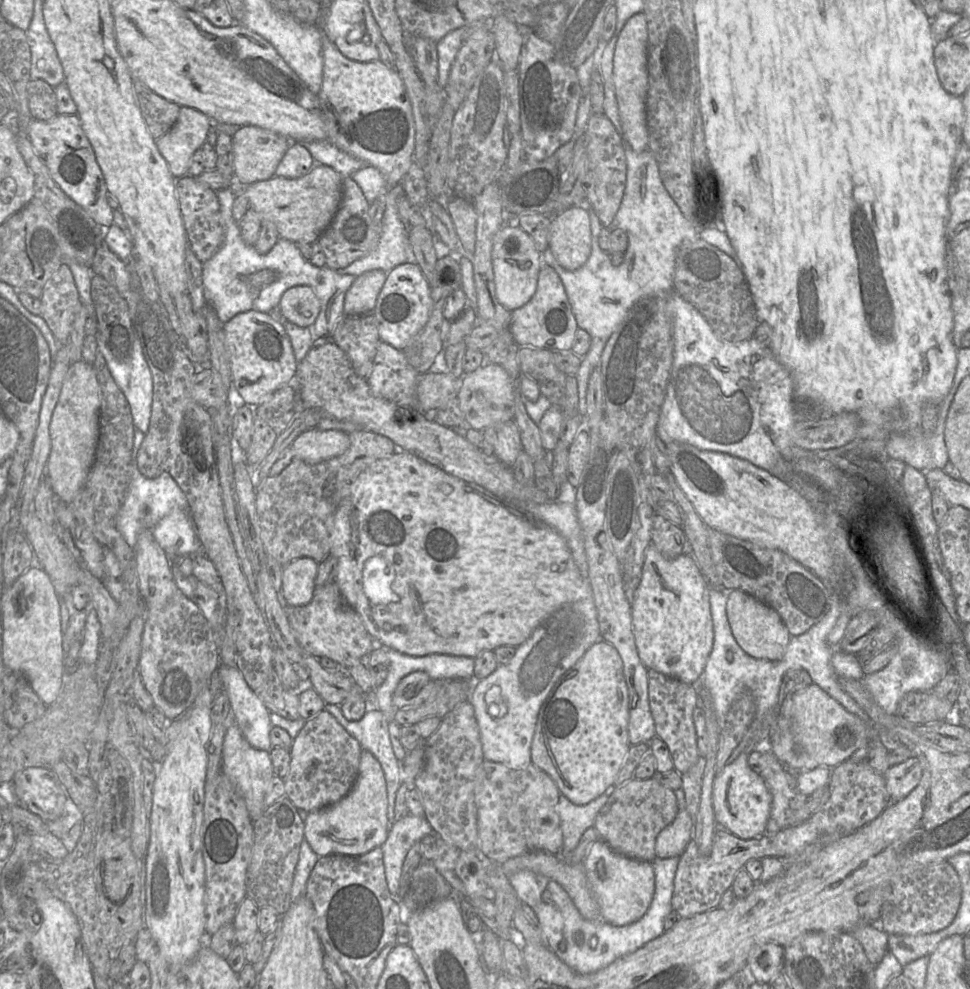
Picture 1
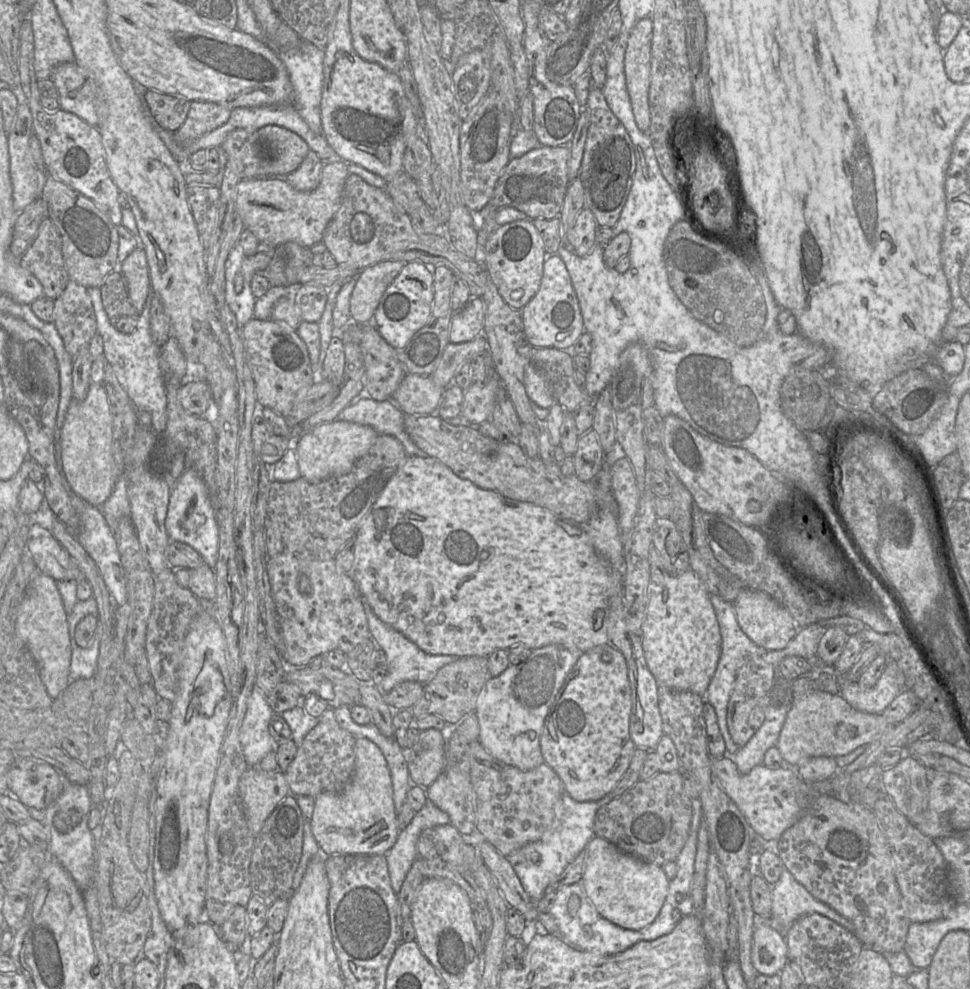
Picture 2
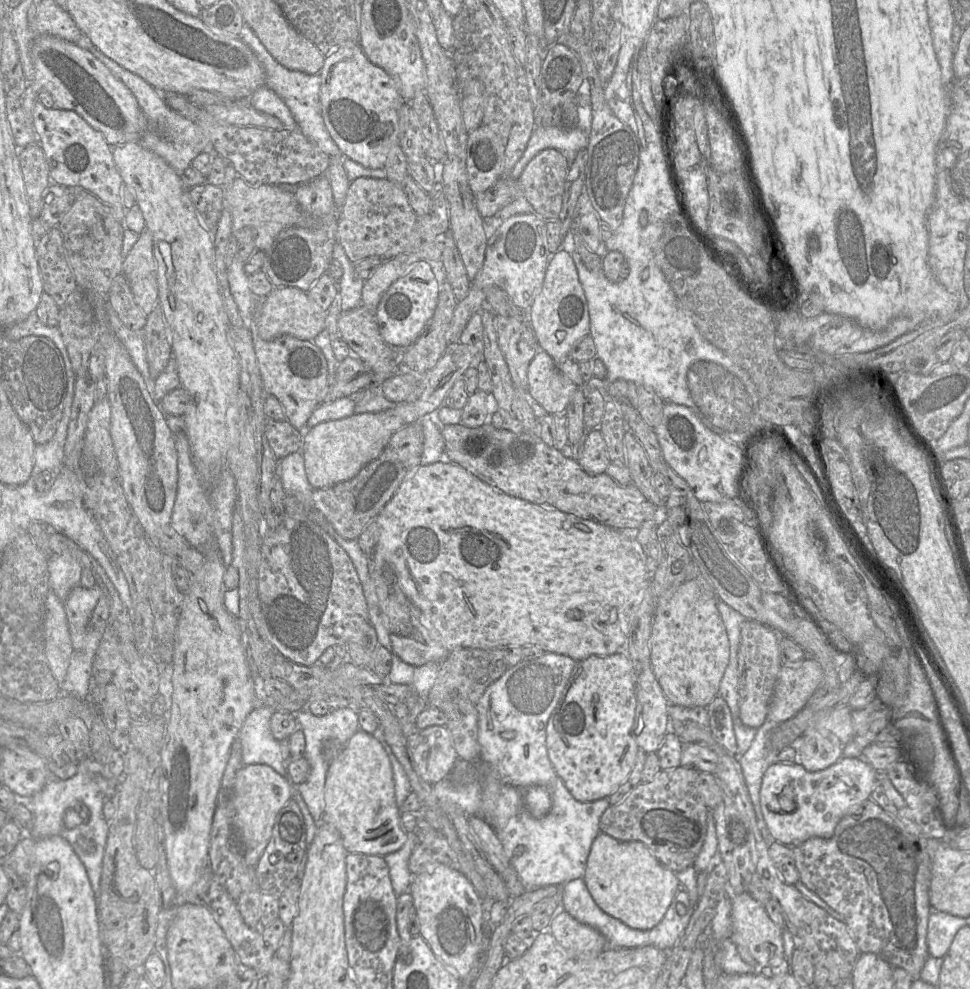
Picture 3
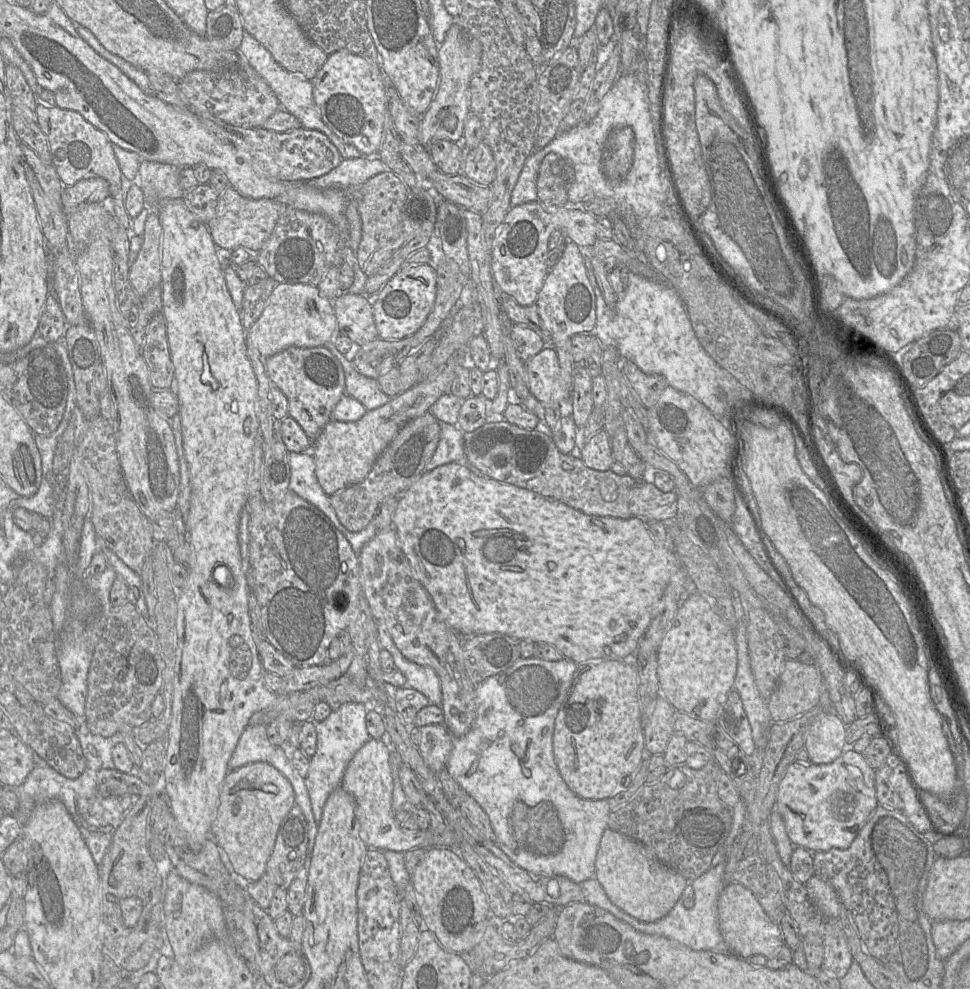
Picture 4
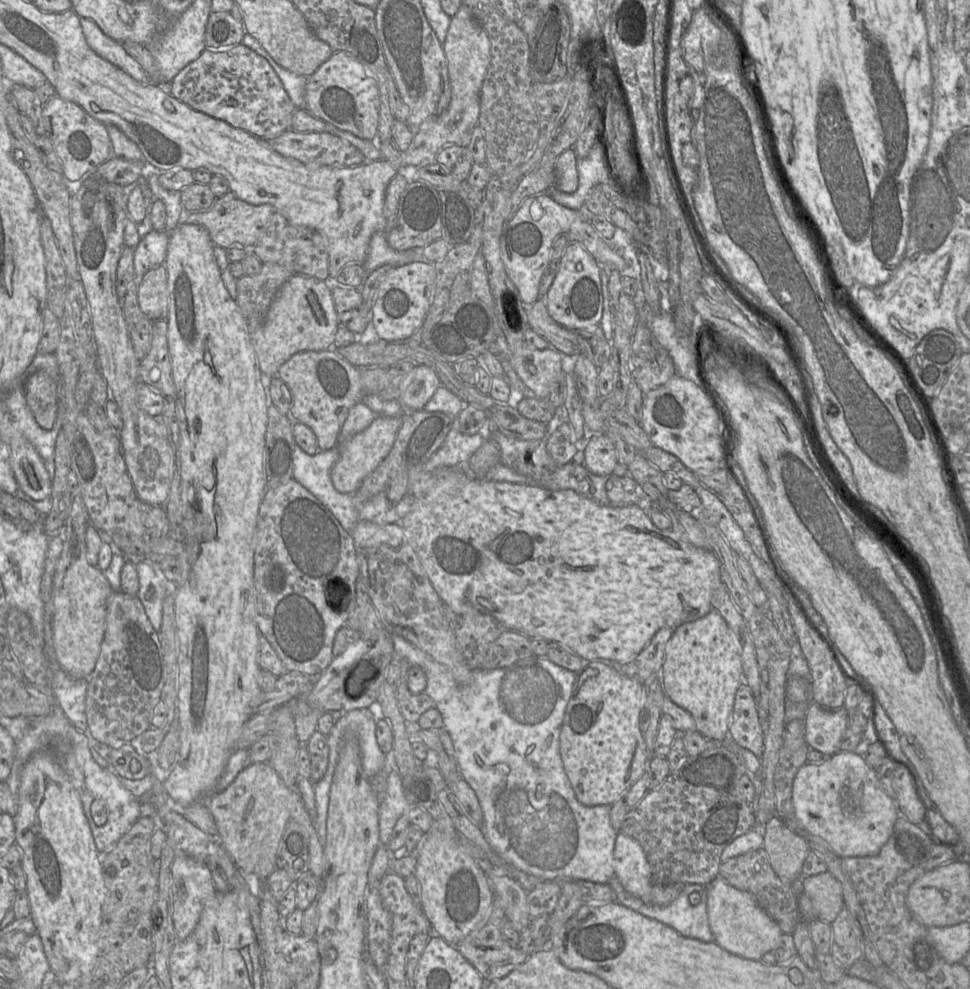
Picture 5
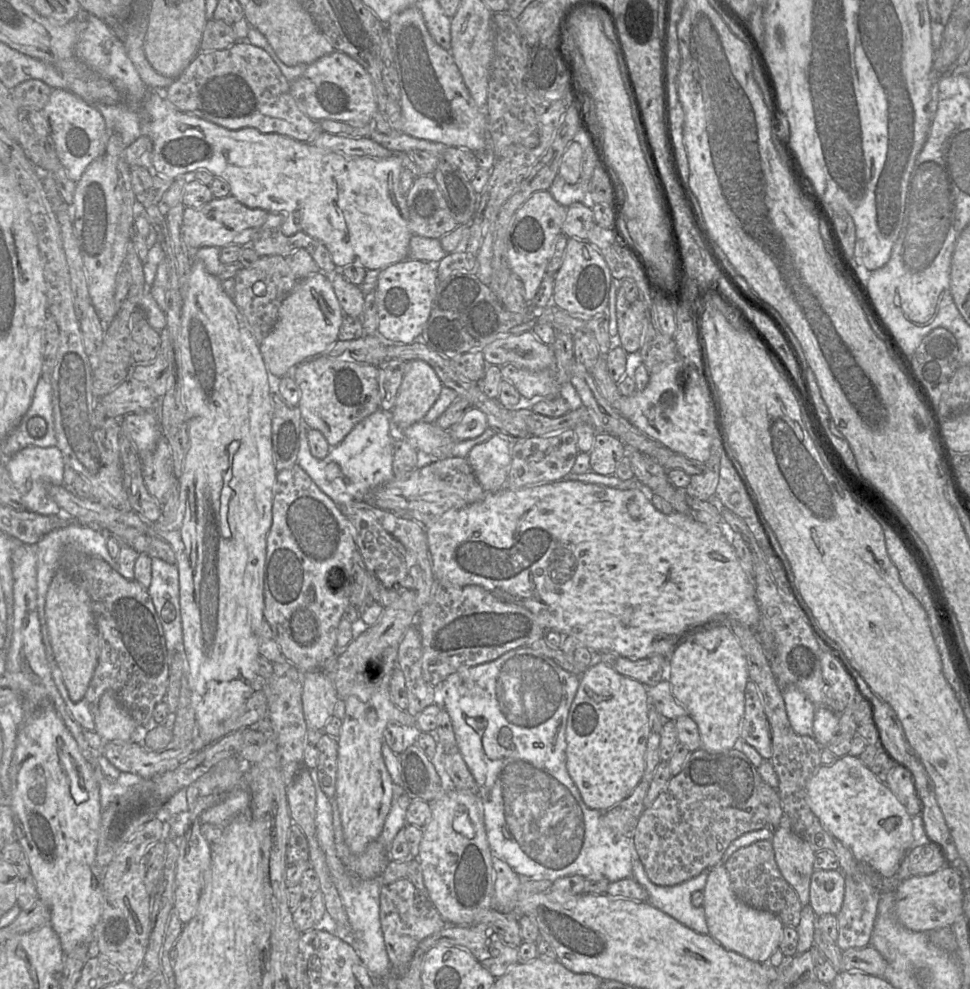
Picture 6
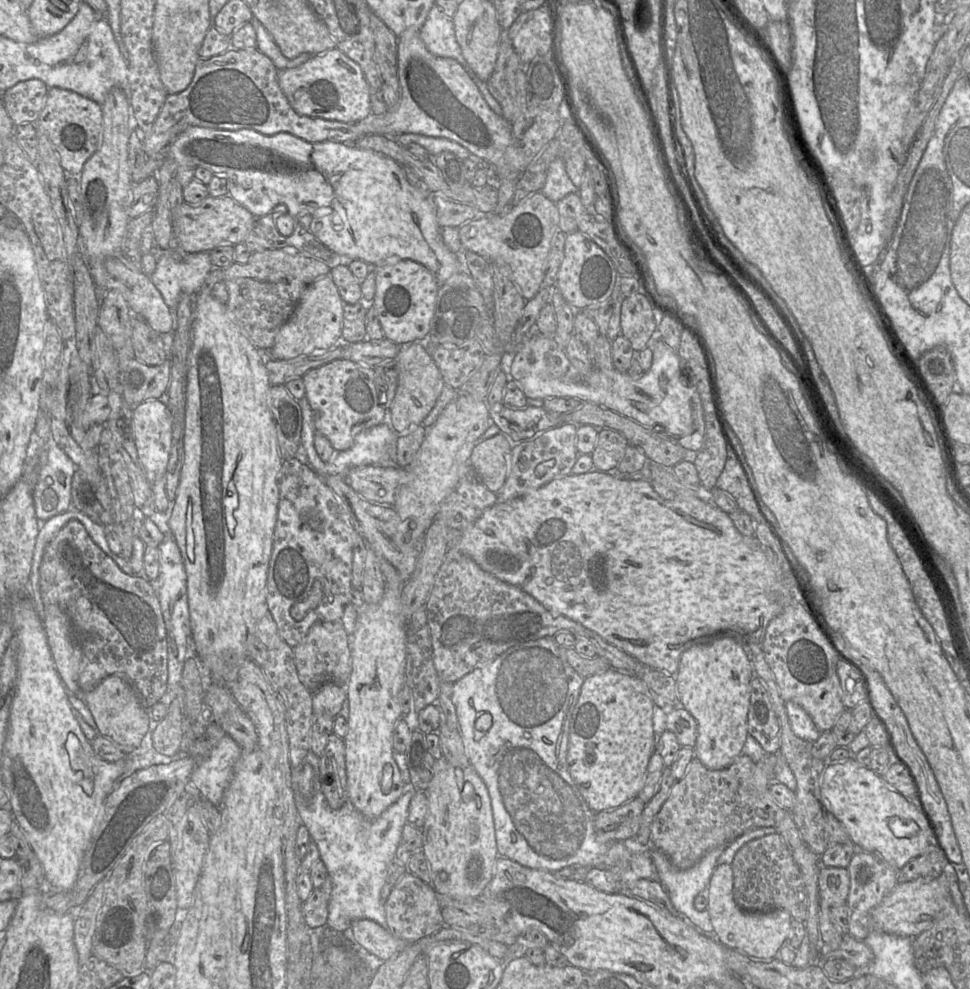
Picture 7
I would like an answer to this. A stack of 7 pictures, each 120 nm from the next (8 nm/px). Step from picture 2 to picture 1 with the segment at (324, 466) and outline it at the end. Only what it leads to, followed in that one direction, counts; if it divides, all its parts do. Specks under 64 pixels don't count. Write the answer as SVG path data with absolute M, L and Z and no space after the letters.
M314 427L298 436L291 449L295 458L316 464L343 454L349 445L350 440L346 432Z

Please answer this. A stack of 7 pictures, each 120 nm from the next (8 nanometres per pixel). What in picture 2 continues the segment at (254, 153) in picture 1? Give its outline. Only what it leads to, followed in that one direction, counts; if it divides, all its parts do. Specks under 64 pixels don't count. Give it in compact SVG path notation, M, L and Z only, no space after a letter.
M276 125L259 128L256 133L271 156L264 164L264 176L287 176L295 171L310 151L308 144L294 132Z

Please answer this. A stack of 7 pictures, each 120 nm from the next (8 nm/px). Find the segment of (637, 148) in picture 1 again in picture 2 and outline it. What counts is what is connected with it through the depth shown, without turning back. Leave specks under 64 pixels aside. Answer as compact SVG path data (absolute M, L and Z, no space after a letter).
M641 19L631 31L625 52L626 86L637 127L647 132L650 126L649 88L651 74L653 22Z

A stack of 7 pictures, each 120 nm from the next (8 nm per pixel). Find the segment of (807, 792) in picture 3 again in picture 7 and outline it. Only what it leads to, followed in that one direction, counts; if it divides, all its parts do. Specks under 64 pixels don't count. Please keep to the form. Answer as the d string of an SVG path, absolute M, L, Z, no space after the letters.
M854 756L825 766L820 777L820 791L824 805L842 823L857 849L880 855L898 870L922 854L930 845L935 845L940 850L936 827L925 813L922 803L915 806L907 801L881 777L857 763Z

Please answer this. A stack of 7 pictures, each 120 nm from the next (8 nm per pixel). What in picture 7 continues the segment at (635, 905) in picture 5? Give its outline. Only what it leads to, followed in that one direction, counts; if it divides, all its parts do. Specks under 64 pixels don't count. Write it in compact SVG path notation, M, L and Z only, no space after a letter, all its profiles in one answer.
M724 844L710 850L695 865L685 870L675 868L668 857L657 849L652 849L649 855L658 873L658 881L665 888L676 911L687 923L690 923L704 935L710 937L714 937L714 934L709 913L707 910L697 911L694 908L693 901L700 892L708 887L711 875L717 866L717 859L728 845L729 844Z

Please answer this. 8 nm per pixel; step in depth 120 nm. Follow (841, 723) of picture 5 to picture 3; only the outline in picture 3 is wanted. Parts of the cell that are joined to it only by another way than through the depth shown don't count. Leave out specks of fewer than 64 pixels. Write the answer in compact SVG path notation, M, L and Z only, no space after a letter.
M804 734L791 747L797 751L796 763L809 772L832 766L843 754L843 745L835 735Z

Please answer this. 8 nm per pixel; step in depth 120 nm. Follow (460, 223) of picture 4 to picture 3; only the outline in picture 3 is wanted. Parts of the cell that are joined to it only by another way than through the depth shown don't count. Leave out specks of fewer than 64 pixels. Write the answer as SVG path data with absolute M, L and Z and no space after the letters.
M449 229L445 232L445 242L441 260L456 300L463 300L468 294L471 281L467 276L459 250Z

